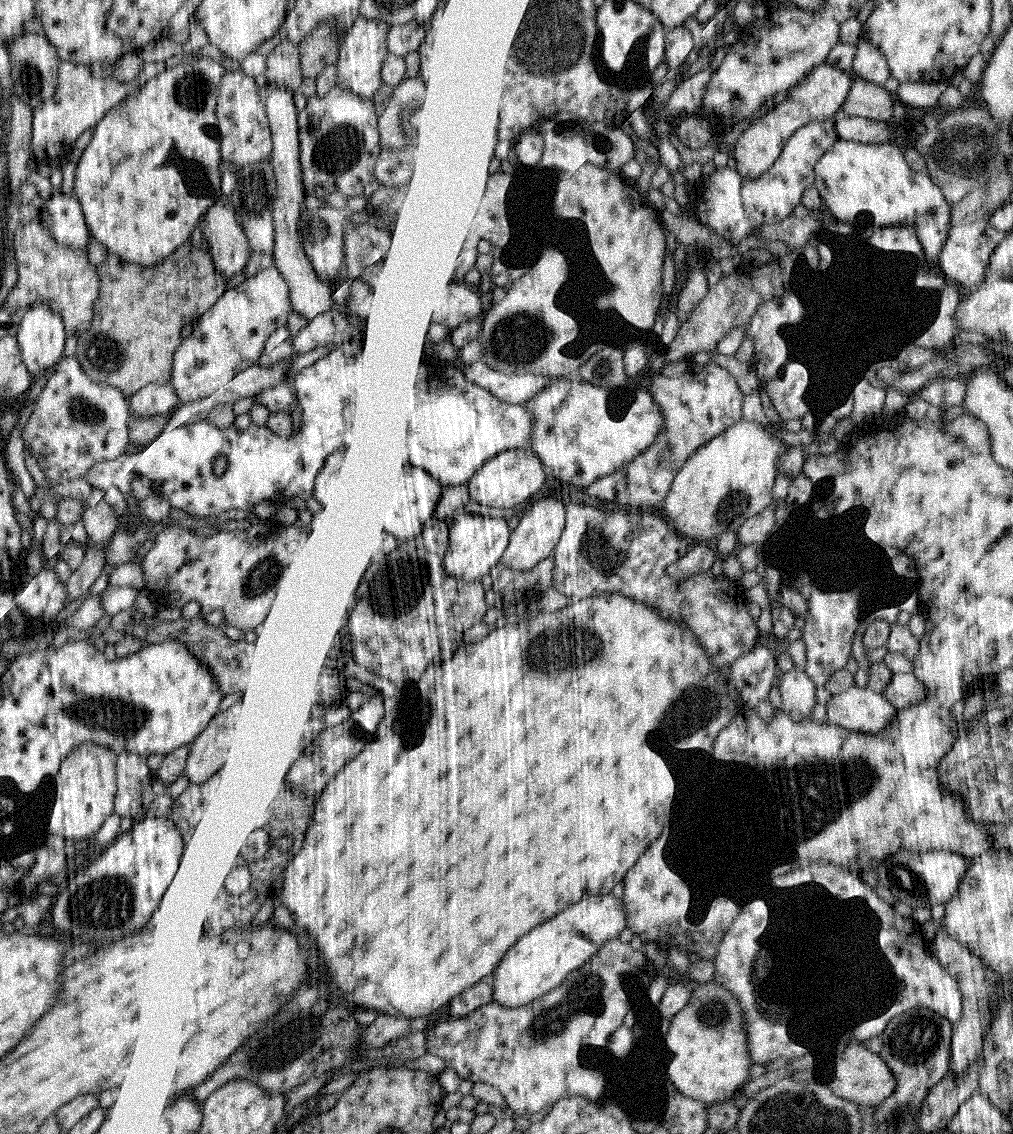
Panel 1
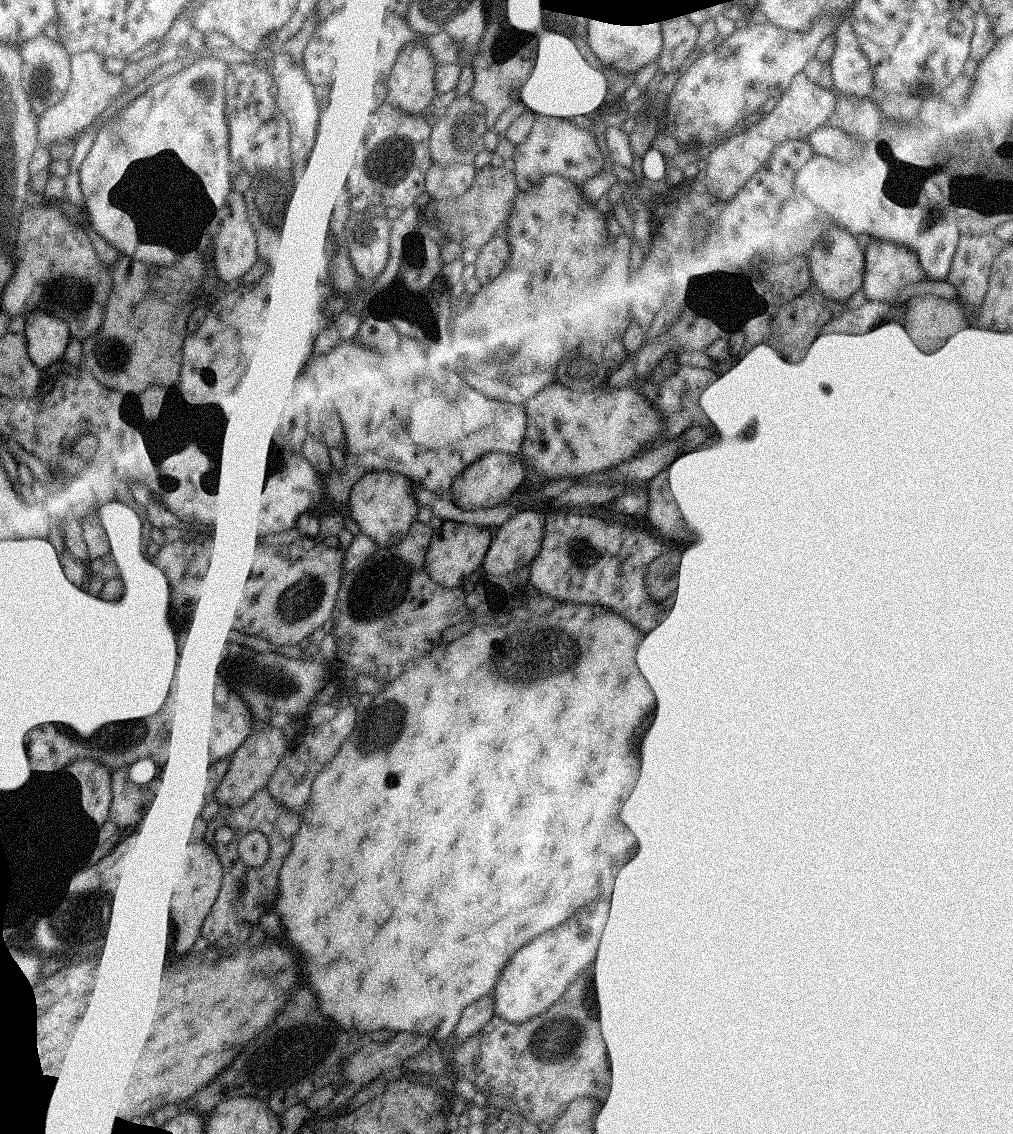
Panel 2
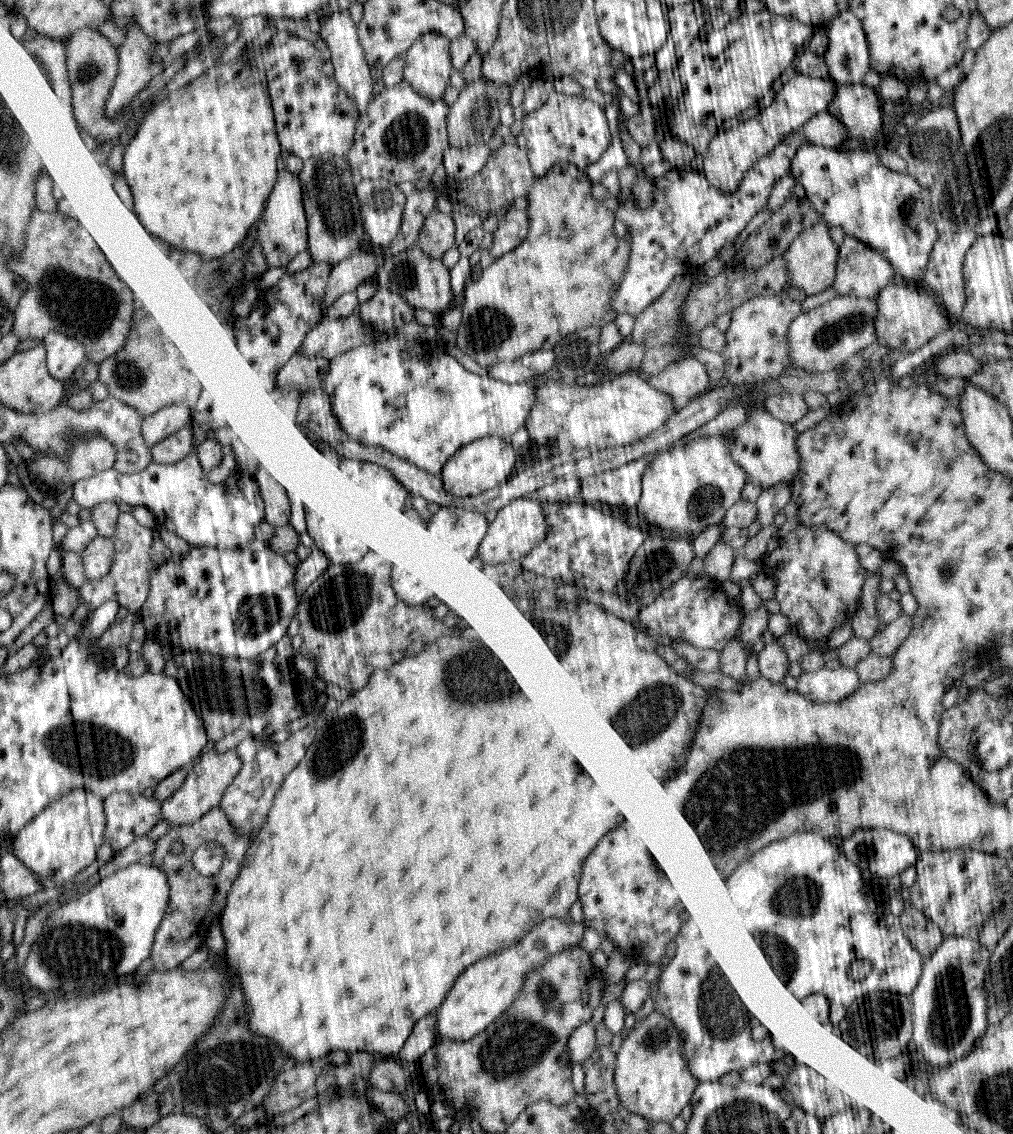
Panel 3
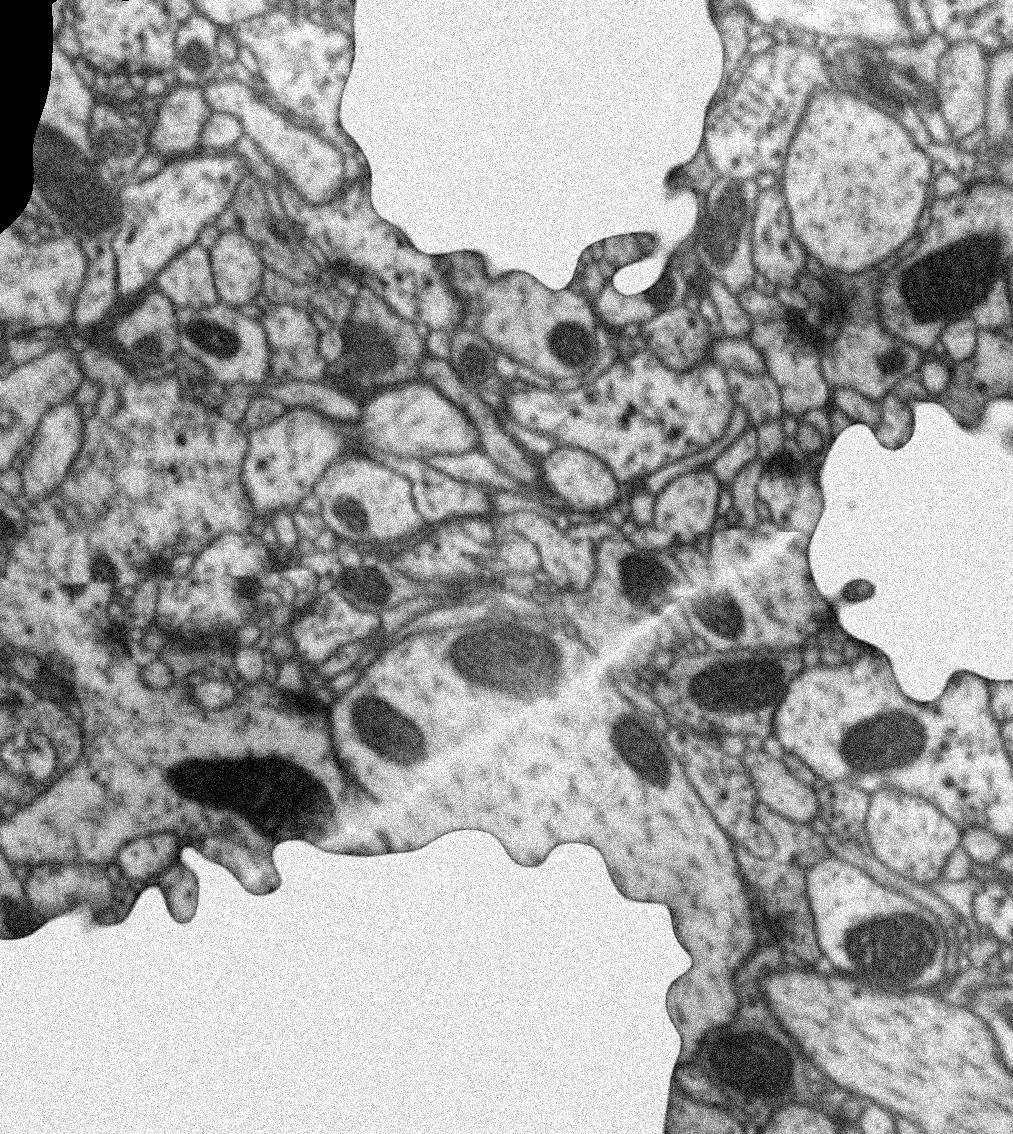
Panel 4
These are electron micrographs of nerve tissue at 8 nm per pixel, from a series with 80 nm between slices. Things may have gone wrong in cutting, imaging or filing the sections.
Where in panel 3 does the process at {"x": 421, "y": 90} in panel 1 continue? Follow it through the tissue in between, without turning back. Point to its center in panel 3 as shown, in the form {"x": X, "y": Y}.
{"x": 478, "y": 110}

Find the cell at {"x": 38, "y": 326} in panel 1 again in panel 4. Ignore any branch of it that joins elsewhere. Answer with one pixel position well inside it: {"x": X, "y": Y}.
{"x": 959, "y": 336}

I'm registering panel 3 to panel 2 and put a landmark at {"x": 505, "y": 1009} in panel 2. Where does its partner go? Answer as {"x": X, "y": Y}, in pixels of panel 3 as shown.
{"x": 457, "y": 1021}

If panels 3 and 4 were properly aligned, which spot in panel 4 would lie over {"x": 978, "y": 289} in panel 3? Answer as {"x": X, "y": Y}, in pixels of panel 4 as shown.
{"x": 68, "y": 291}

